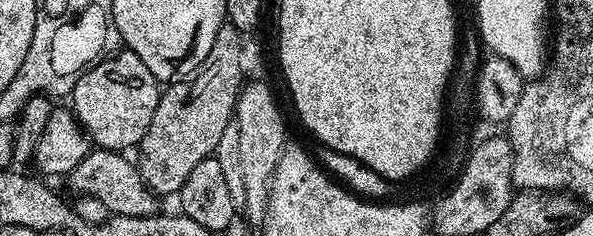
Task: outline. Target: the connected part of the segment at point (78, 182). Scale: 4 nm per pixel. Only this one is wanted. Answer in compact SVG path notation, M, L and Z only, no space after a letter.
M93 148L74 167L74 171L67 175L66 183L73 189L73 194L93 197L106 203L106 207L112 215L118 217L154 217L157 216L156 209L157 194L153 193L151 187L145 183L139 168L127 161L123 152L115 149Z

